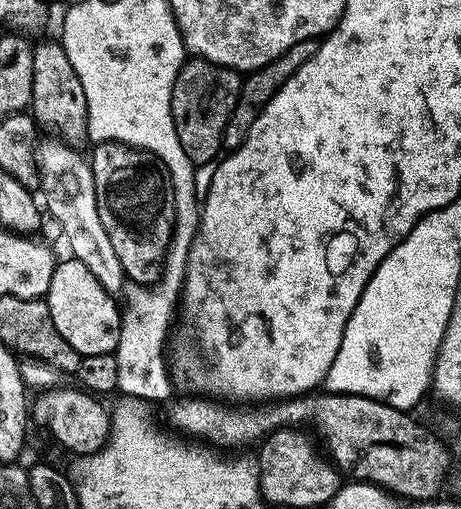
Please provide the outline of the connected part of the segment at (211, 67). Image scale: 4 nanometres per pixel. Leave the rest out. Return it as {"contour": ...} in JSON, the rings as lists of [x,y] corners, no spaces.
{"contour":[[[188,58],[180,67],[172,87],[172,117],[178,142],[182,142],[182,150],[186,150],[186,158],[190,158],[193,164],[211,165],[221,155],[226,122],[240,97],[241,83],[241,73],[235,68],[209,60]]]}

